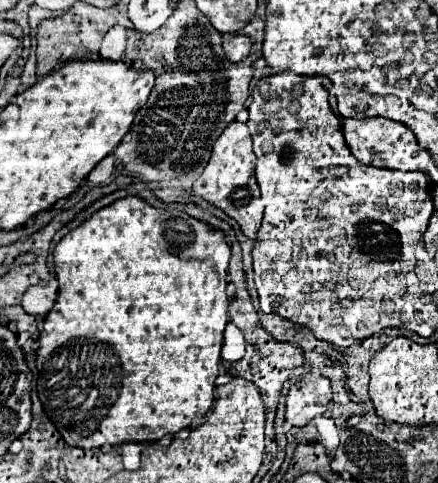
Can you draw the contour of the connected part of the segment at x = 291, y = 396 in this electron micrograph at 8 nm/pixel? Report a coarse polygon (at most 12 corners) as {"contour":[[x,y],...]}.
{"contour":[[308,372],[288,392],[286,422],[326,412],[330,380]]}

